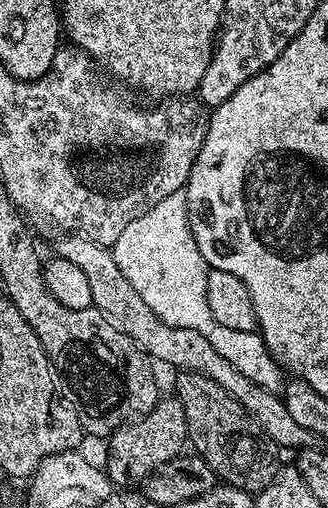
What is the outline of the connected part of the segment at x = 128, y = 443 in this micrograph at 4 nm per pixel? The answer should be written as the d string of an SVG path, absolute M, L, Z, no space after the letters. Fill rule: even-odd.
M174 395L163 396L156 403L156 407L148 411L148 415L130 421L111 433L108 444L110 446L106 449L104 472L110 478L110 482L116 487L141 486L157 469L179 456L183 452L182 445L187 444L184 409L178 398Z

